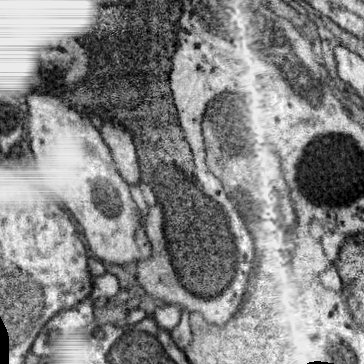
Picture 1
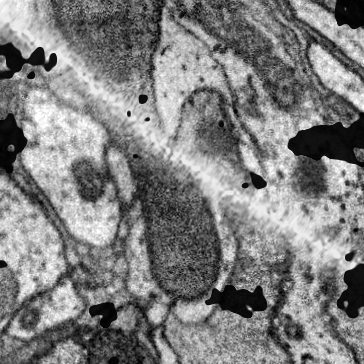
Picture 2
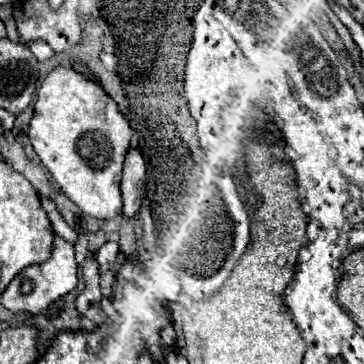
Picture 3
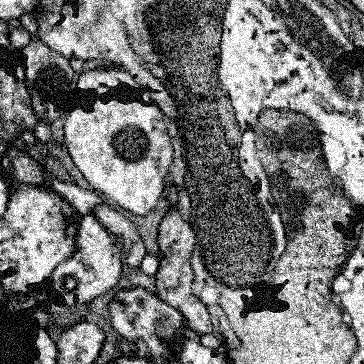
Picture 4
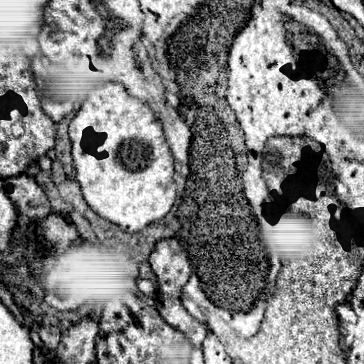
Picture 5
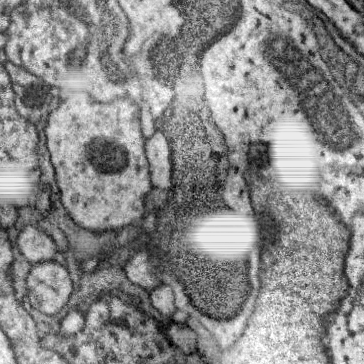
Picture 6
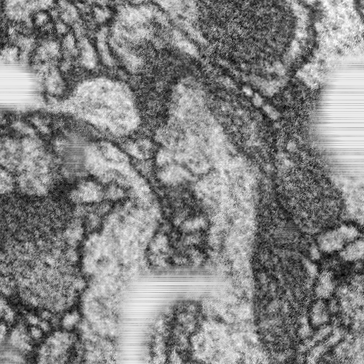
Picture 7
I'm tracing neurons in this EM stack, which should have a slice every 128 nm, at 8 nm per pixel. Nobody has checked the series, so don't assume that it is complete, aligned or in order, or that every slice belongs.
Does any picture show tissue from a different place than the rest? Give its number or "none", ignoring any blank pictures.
7

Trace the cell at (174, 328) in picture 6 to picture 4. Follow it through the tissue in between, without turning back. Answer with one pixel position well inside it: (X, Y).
(177, 239)

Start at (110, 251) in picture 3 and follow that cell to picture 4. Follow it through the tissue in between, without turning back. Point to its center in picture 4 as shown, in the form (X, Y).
(151, 263)

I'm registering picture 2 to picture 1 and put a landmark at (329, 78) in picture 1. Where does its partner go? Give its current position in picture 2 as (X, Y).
(306, 87)

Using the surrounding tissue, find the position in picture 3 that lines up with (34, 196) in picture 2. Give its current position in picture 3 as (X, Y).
(40, 175)

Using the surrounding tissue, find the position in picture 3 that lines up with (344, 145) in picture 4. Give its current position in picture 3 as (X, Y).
(317, 148)

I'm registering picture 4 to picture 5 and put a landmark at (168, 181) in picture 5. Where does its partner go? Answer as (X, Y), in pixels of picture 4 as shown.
(170, 163)

